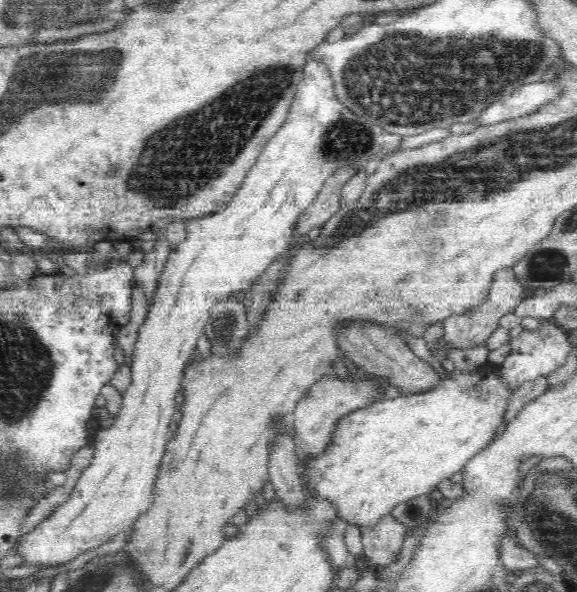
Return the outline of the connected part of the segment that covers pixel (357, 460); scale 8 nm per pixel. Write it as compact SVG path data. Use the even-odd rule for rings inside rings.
M487 364L482 368L479 368L473 373L457 374L453 371L450 374L450 378L443 379L442 386L437 387L435 390L431 390L427 394L419 394L412 396L399 396L396 398L383 397L377 399L375 402L367 405L365 409L359 409L357 411L351 411L335 421L331 427L331 433L328 432L327 441L324 444L325 449L321 449L319 452L309 452L305 454L303 459L298 464L299 479L305 481L305 487L309 491L308 497L315 498L315 501L327 502L327 505L331 503L333 509L332 513L335 517L343 520L348 526L356 527L359 529L366 529L366 527L373 527L377 525L378 521L390 515L391 510L400 503L409 502L410 499L417 498L420 495L428 494L436 488L438 483L441 483L444 479L450 479L452 475L455 475L457 471L461 471L464 465L481 450L486 448L494 436L494 432L503 424L501 420L501 412L504 411L504 406L511 393L500 385L499 378L496 377L497 365Z

